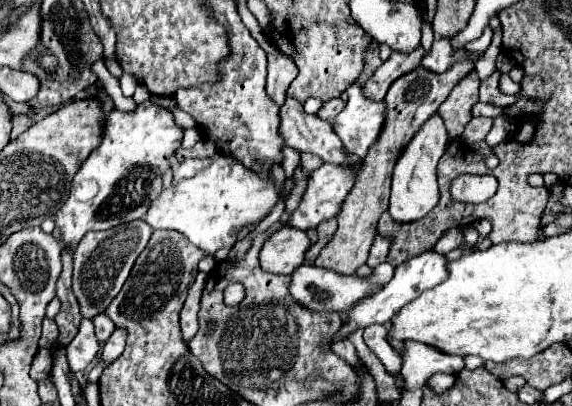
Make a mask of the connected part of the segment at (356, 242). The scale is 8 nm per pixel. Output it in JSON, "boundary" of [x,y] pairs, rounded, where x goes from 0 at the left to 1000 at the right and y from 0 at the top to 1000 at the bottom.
{"boundary":[[[820,150],[795,155],[778,180],[757,180],[743,165],[729,165],[708,185],[701,185],[677,224],[673,254],[680,264],[680,293],[673,293],[673,323],[666,323],[666,342],[645,367],[645,382],[635,392],[631,431],[617,461],[617,470],[607,480],[596,530],[589,530],[589,569],[582,589],[561,613],[558,633],[551,638],[551,653],[575,658],[582,667],[596,672],[621,672],[624,658],[638,648],[645,633],[645,613],[656,594],[659,574],[659,539],[670,520],[677,520],[680,500],[680,441],[687,426],[687,411],[701,382],[701,372],[715,357],[715,347],[729,333],[736,308],[750,293],[750,283],[760,283],[767,259],[778,249],[778,239],[788,229],[788,219],[799,209],[802,195],[809,195],[820,175],[827,175],[830,160]]]}

